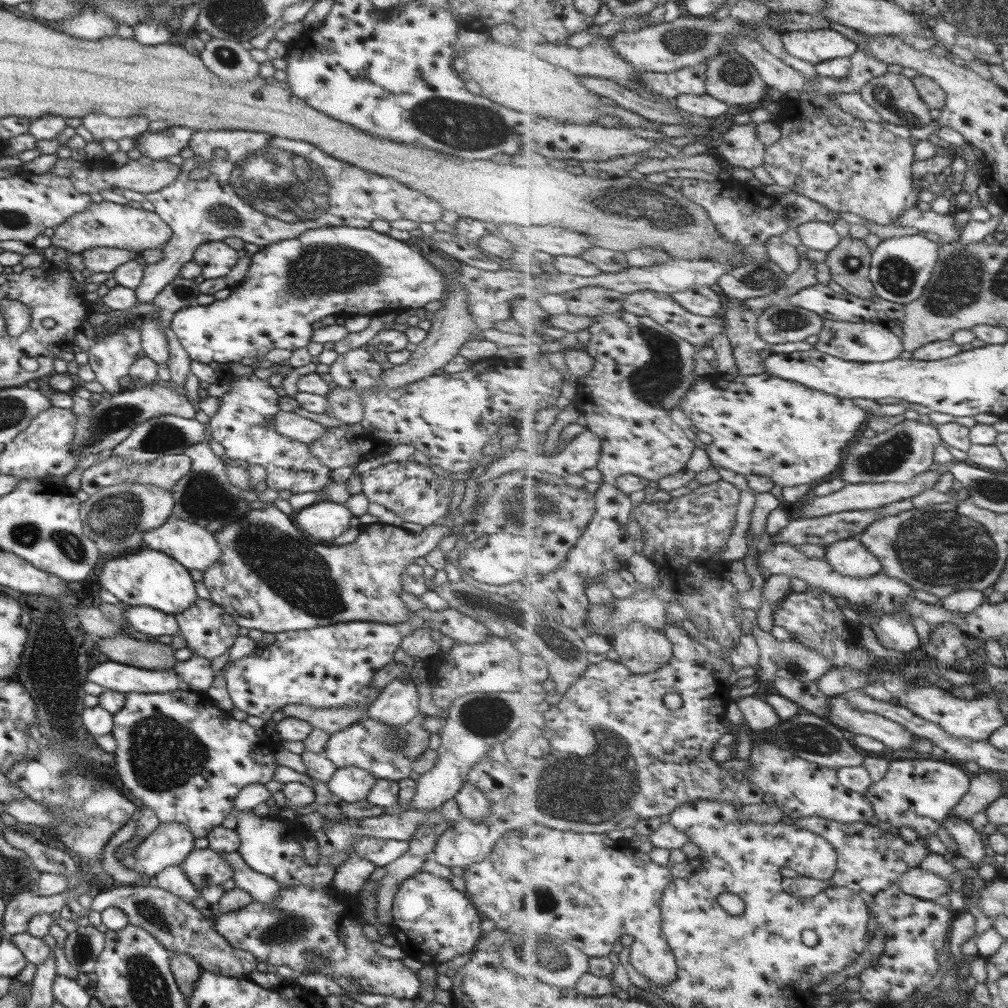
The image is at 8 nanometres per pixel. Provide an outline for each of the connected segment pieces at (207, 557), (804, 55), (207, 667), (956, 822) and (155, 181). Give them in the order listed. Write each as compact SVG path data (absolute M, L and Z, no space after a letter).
M170 516L159 528L143 533L140 539L147 546L147 549L169 556L188 572L198 571L203 573L219 559L219 544L215 542L213 534L201 528L201 526L187 523L173 516Z
M832 29L782 33L781 40L791 56L813 65L839 58L853 59L859 50L858 44Z
M192 655L184 662L176 662L174 672L187 690L200 692L201 695L209 690L215 676L210 662L197 655Z
M949 818L944 824L949 836L957 842L957 855L968 859L979 869L983 865L987 843L981 839L980 831L975 829L970 820Z
M147 157L129 160L125 165L116 168L110 163L103 167L85 162L82 169L73 169L68 176L74 190L82 194L99 193L101 190L122 188L141 193L142 195L161 191L165 186L171 185L180 173L180 166L168 161L155 161Z

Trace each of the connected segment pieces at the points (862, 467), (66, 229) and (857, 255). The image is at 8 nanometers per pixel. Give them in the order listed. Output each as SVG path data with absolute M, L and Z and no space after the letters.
M905 419L891 430L877 433L872 438L858 436L844 452L841 470L837 475L849 484L904 483L915 475L929 471L935 462L935 448L939 444L944 442L937 426Z
M102 201L89 203L83 212L67 217L54 226L50 243L71 253L93 247L119 248L140 254L143 250L162 250L172 230L154 212L128 205Z
M845 236L835 250L828 252L825 260L830 266L832 280L855 296L877 298L870 279L873 253L863 239Z

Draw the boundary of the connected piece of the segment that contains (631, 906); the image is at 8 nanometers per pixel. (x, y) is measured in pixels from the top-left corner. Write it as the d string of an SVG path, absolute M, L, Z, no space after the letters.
M527 825L516 829L509 828L509 830L505 830L497 837L496 843L485 860L470 864L464 868L462 879L465 887L463 893L467 897L467 900L470 900L470 903L475 907L477 912L481 912L487 920L492 920L499 930L513 934L514 936L521 936L522 934L552 935L565 942L570 942L573 946L577 946L579 950L582 950L590 957L609 957L612 953L611 950L613 950L615 940L629 935L634 940L630 954L631 962L640 973L646 976L648 981L651 981L658 987L664 987L677 980L679 972L678 960L676 959L674 949L670 947L662 929L662 896L666 888L674 882L674 874L667 865L657 864L654 860L651 860L649 853L640 852L637 848L633 848L627 839L612 840L607 837L607 834L560 831L547 825Z

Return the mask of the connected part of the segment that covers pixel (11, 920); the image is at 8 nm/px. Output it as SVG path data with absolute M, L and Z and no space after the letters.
M29 890L16 893L5 905L1 933L5 936L25 933L31 916L37 913L55 916L63 908L68 898L70 896L67 893L51 896L31 894Z

